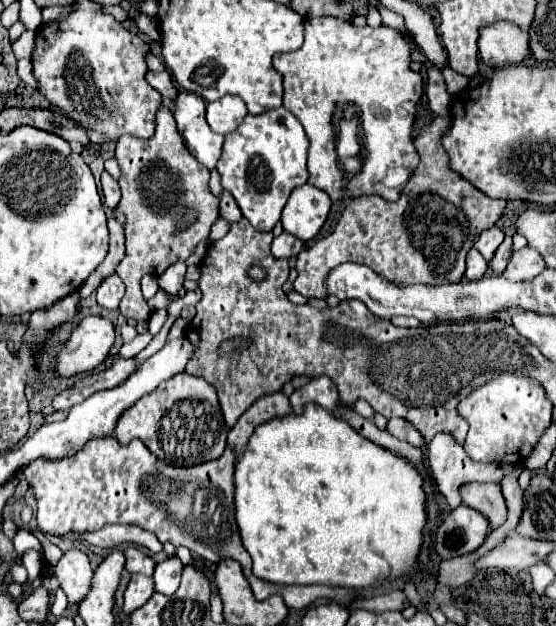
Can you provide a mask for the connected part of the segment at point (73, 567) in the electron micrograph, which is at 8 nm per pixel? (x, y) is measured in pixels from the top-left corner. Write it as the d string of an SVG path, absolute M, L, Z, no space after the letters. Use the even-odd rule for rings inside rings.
M70 549L54 565L54 577L68 595L70 603L78 603L90 589L92 565L82 549Z

